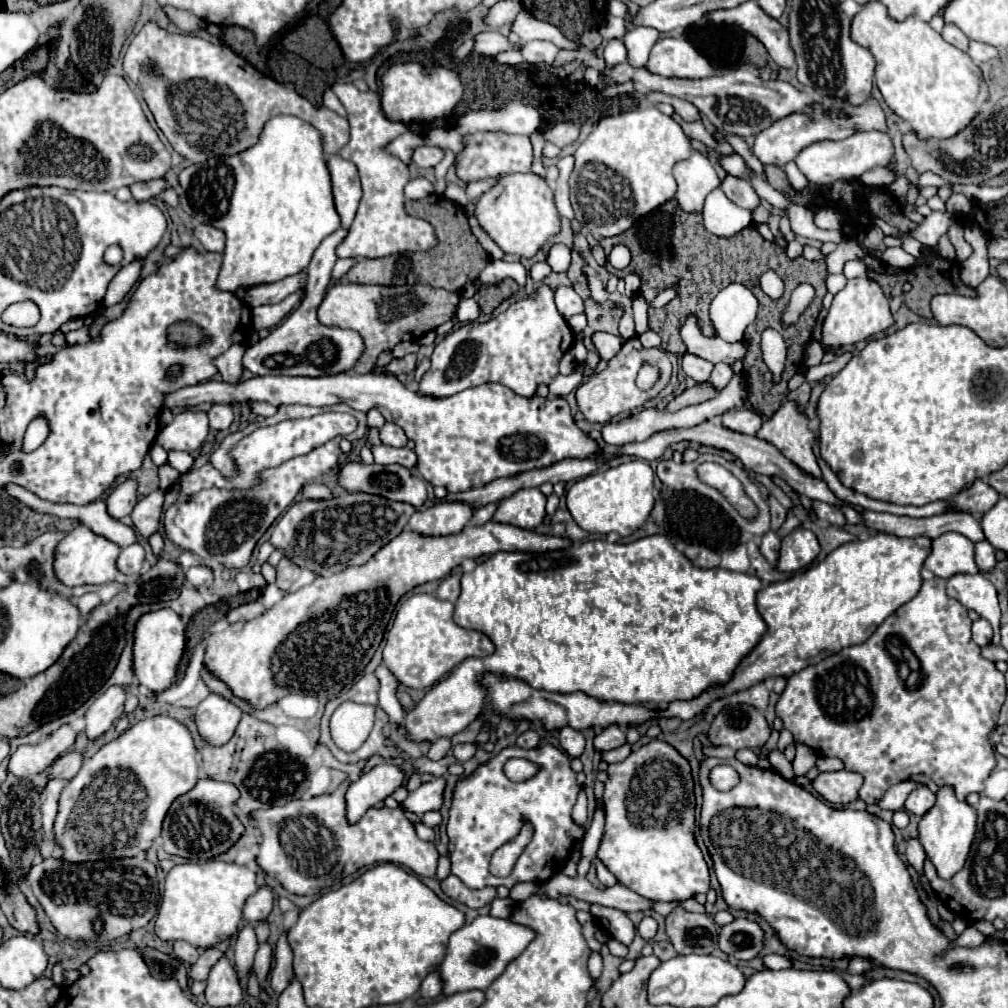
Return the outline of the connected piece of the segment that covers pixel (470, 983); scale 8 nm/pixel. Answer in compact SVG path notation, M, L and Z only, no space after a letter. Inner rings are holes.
M479 916L471 924L461 926L449 938L447 956L439 966L441 982L443 982L443 996L451 996L457 992L467 990L487 990L501 974L507 962L511 962L527 944L535 938L535 932L527 926L513 924L509 920Z

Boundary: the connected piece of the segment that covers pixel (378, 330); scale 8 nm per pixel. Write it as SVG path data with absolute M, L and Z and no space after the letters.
M335 284L327 290L317 314L325 326L357 330L365 340L365 352L355 364L355 372L371 372L377 356L385 350L393 350L397 342L419 340L429 330L435 330L443 322L451 320L451 314L459 302L455 292L445 288L433 288L425 284L405 286L379 286L379 284Z

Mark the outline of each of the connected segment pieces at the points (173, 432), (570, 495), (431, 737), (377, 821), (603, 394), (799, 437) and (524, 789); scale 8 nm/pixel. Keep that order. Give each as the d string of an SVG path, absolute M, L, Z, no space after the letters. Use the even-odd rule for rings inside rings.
M185 410L173 418L171 424L159 432L159 444L165 450L199 450L209 432L207 412Z
M631 460L615 468L599 470L577 480L567 492L567 508L573 520L591 534L617 532L619 536L631 536L645 524L653 502L653 470L643 460Z
M653 534L645 536L641 540L629 542L629 544L609 544L607 540L589 540L583 544L567 546L561 550L551 550L551 552L497 552L485 562L481 562L473 572L463 574L461 578L461 596L455 604L453 620L455 624L463 628L473 628L477 632L483 632L489 636L489 640L495 644L495 652L485 658L467 658L463 660L447 678L439 680L427 694L425 698L407 714L405 718L405 728L413 740L427 740L435 742L437 738L451 738L459 732L463 732L479 714L481 708L487 702L487 688L481 686L481 680L485 674L497 674L497 676L511 676L527 682L531 688L537 690L547 690L547 692L559 692L559 694L571 694L571 692L583 692L591 698L597 698L601 702L621 702L621 704L669 704L675 700L693 700L701 696L707 688L711 686L723 686L731 676L735 674L735 668L739 662L759 644L761 636L767 632L767 624L763 622L761 614L757 612L755 596L761 590L761 580L743 574L743 572L731 572L723 568L697 568L693 562L679 552L667 536Z
M349 780L333 794L293 800L281 808L251 812L251 824L261 832L257 854L259 868L281 882L291 894L317 894L319 890L339 884L345 876L379 862L403 864L423 878L433 878L439 854L433 842L423 842L405 814L395 808L371 808L357 824L345 820L345 790Z
M631 338L631 340L625 340L621 350L609 360L607 368L589 376L587 382L583 382L579 388L577 388L577 406L581 410L581 414L589 420L589 422L599 422L599 424L607 424L611 418L615 418L617 414L625 412L625 410L633 410L633 408L641 408L647 400L655 398L667 384L669 384L669 378L671 378L671 362L669 362L669 356L665 350L661 348L643 348L639 338ZM645 362L651 362L651 364L657 364L661 368L661 378L659 382L643 392L635 386L635 376L641 368L641 364Z
M783 402L781 408L759 428L755 436L773 444L799 470L821 478L821 470L811 450L815 434L809 430L807 422L809 420L797 412L795 402Z
M553 744L537 746L533 750L523 750L519 746L503 748L497 756L493 756L485 764L479 764L471 776L459 780L453 788L453 800L447 818L447 836L455 844L455 850L449 854L451 874L461 878L461 882L469 888L511 888L517 882L549 880L563 870L563 864L573 852L571 848L579 838L583 838L583 828L571 820L577 792L577 778L569 766L569 756ZM515 756L539 764L541 770L537 772L537 776L525 782L511 782L503 774L503 764ZM523 820L533 826L533 838L521 852L517 868L507 878L489 874L489 860L493 852L519 834L519 830L523 828Z

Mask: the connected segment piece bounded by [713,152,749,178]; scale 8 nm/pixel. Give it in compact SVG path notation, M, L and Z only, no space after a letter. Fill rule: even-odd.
M713 152L713 154L717 154L721 158L721 166L727 174L733 174L733 176L739 176L739 178L749 178L747 164L739 154L733 154L733 156L721 156L719 152Z

